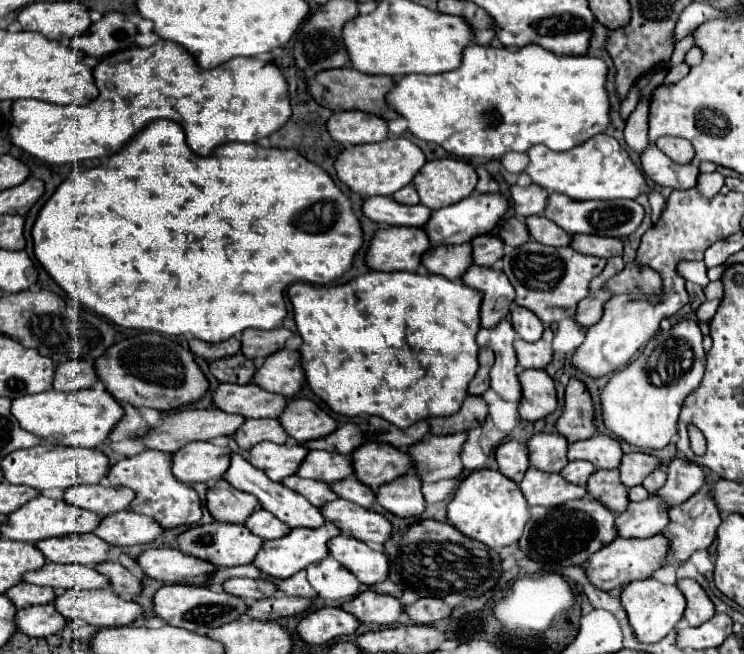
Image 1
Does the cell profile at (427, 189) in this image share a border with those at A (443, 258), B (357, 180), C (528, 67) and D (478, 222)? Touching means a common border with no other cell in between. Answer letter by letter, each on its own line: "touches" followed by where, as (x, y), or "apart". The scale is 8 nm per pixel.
A: apart
B: touches (418, 171)
C: touches (459, 158)
D: touches (453, 203)

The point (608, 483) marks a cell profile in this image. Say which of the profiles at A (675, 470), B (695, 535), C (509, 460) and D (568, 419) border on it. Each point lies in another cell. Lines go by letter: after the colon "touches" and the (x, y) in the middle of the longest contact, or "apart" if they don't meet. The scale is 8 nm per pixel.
A: apart
B: apart
C: apart
D: apart

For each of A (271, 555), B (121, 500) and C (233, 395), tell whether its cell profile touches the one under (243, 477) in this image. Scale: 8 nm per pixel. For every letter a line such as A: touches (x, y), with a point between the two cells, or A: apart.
A: touches (309, 527)
B: apart
C: apart

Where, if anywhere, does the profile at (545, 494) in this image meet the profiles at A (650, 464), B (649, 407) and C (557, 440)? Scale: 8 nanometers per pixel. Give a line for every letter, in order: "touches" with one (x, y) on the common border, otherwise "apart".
A: apart
B: apart
C: touches (544, 470)

